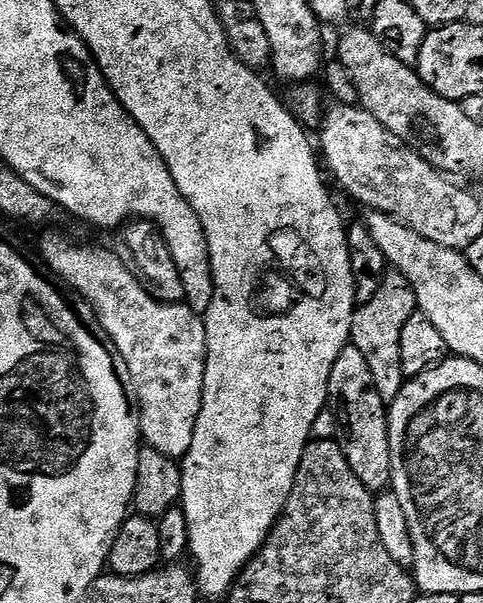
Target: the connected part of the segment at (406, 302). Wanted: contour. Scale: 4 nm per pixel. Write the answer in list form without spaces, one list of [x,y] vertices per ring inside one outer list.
[[[391,271],[384,276],[373,299],[362,302],[353,315],[350,344],[355,345],[361,355],[365,355],[365,360],[369,362],[369,372],[373,374],[373,387],[377,395],[381,395],[381,399],[388,403],[397,399],[405,380],[401,367],[401,331],[409,315],[416,311],[413,287],[409,287],[401,274]]]

